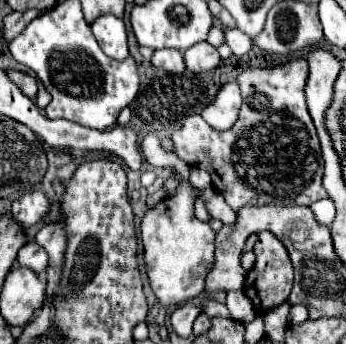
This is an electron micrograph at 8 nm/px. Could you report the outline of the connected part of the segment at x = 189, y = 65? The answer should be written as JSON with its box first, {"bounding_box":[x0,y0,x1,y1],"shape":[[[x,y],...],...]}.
{"bounding_box":[184,42,222,74],"shape":[[[200,42],[200,44],[196,44],[184,52],[186,70],[192,74],[214,70],[220,64],[220,60],[222,58],[220,58],[218,50],[214,46],[210,46],[208,42]]]}

